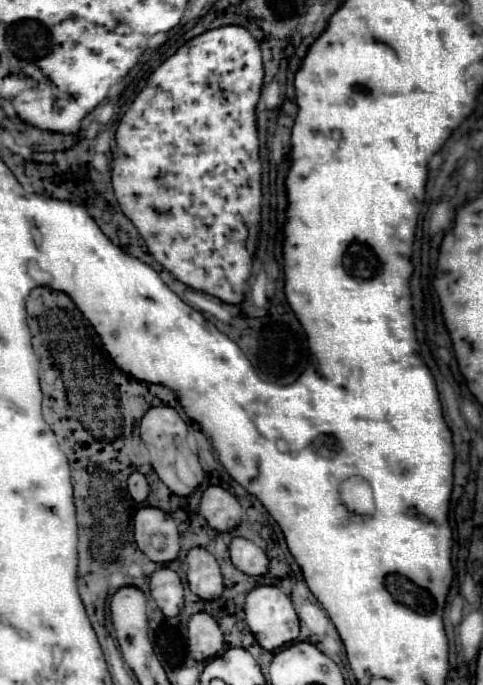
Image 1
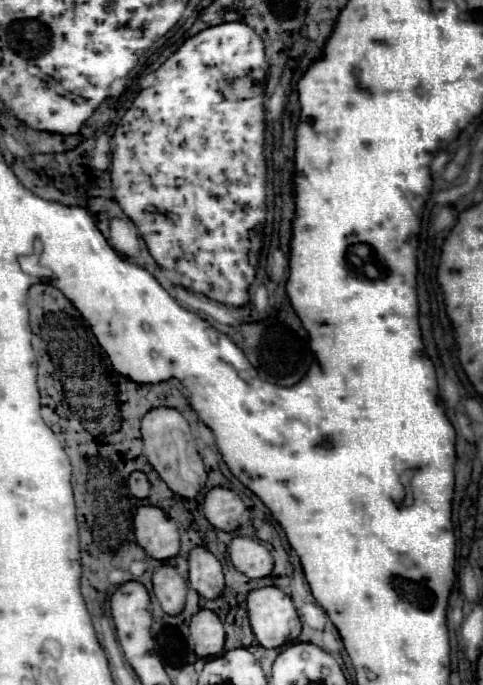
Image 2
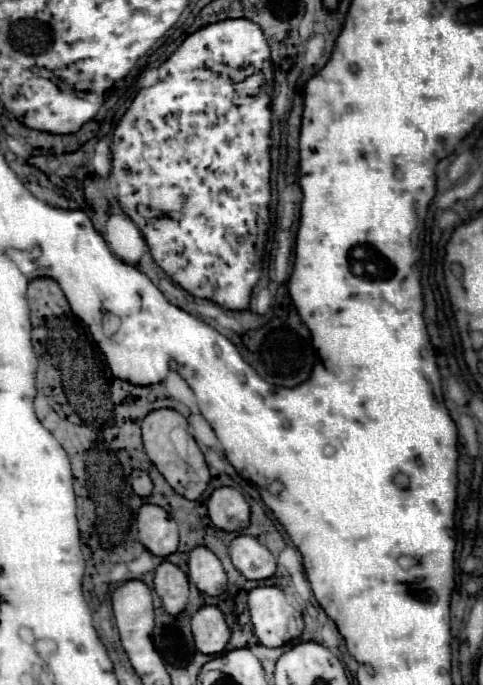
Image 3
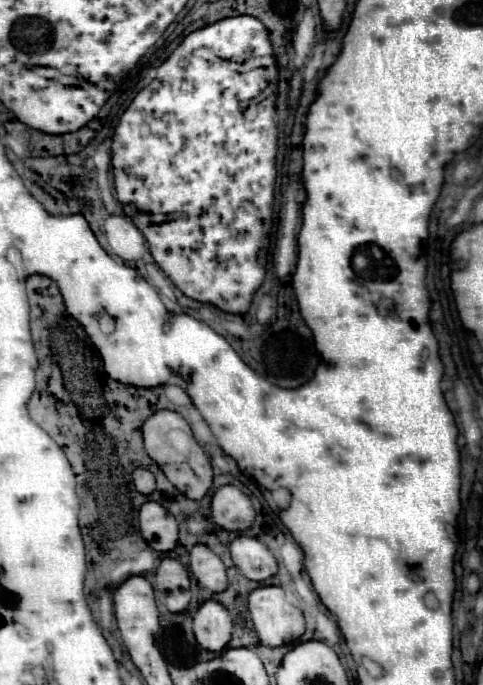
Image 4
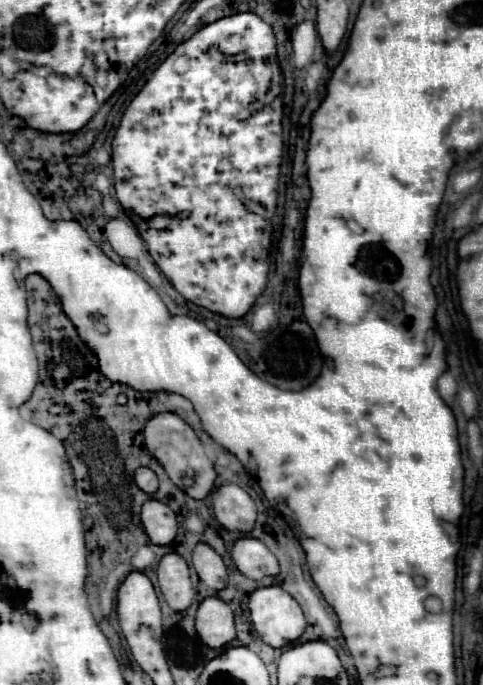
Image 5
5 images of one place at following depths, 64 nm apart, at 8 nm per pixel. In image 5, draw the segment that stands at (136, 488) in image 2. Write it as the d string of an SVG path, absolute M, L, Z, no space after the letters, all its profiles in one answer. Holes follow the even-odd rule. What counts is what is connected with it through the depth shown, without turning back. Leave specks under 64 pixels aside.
M138 468L134 474L134 480L148 494L154 494L158 490L158 478L150 468Z

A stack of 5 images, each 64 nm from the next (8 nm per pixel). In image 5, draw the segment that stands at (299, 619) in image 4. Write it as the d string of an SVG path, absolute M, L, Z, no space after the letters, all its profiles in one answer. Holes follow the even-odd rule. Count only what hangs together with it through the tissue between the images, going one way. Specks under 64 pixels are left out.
M280 586L258 588L250 594L250 618L262 642L272 648L288 646L306 628L304 612L298 602Z

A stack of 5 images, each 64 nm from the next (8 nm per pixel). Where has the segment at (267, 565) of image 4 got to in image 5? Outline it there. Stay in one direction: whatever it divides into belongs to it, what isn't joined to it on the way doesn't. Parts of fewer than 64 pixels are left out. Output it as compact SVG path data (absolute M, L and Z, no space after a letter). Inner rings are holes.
M244 536L234 544L232 558L236 562L236 568L252 580L262 580L280 572L276 556L260 540L250 536Z

